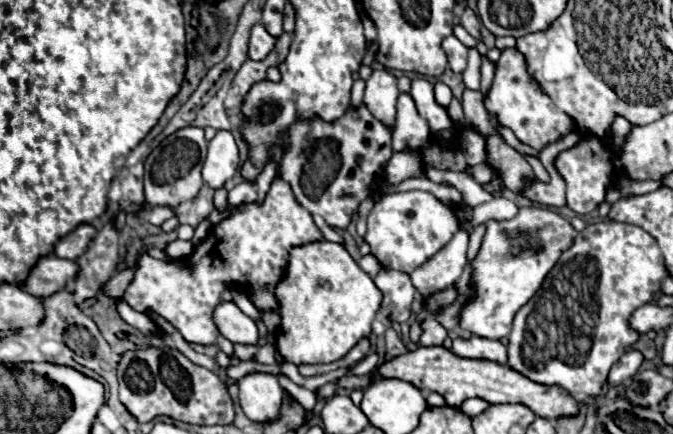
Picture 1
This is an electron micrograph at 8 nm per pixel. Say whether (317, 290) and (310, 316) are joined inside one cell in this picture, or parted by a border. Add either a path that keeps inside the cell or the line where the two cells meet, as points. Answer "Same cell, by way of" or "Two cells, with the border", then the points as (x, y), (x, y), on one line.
Same cell, by way of (318, 303)

